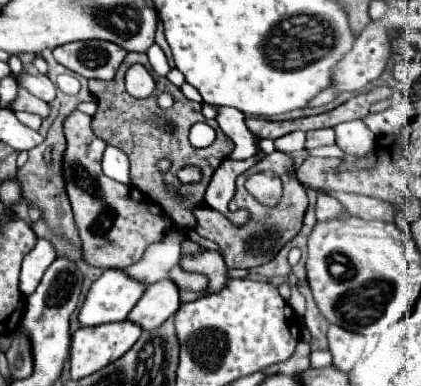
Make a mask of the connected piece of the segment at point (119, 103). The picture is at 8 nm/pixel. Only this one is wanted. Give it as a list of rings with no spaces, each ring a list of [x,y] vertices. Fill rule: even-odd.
[[[128,53],[126,59],[124,59],[124,63],[120,65],[120,69],[118,69],[118,73],[116,73],[116,77],[114,77],[112,81],[108,81],[108,83],[106,83],[106,81],[100,81],[100,79],[88,81],[90,93],[98,99],[98,111],[96,111],[96,115],[94,115],[94,119],[92,119],[92,129],[94,129],[94,133],[100,135],[104,141],[108,141],[108,143],[120,147],[120,149],[128,155],[128,159],[130,159],[130,181],[132,181],[132,185],[134,185],[136,189],[140,189],[142,193],[146,193],[154,203],[158,203],[158,205],[174,219],[176,225],[192,229],[192,227],[196,225],[196,219],[176,219],[176,215],[178,215],[178,217],[182,217],[182,215],[186,217],[186,215],[190,215],[198,205],[202,205],[204,191],[206,191],[206,187],[208,187],[208,183],[210,183],[210,179],[212,179],[212,173],[214,173],[216,167],[232,153],[234,143],[232,143],[232,139],[226,137],[226,135],[222,133],[222,129],[218,127],[218,129],[216,129],[216,141],[214,141],[212,145],[208,145],[208,147],[204,147],[204,149],[192,147],[190,141],[188,141],[188,133],[190,133],[190,127],[192,127],[194,123],[198,123],[198,121],[214,123],[214,125],[218,125],[218,123],[204,119],[204,115],[200,113],[200,103],[194,103],[194,101],[182,97],[182,91],[180,91],[176,85],[172,85],[166,77],[158,77],[156,73],[154,73],[154,81],[156,81],[156,91],[154,91],[154,95],[150,95],[150,97],[146,97],[146,99],[136,99],[136,97],[132,97],[132,95],[126,91],[126,87],[124,87],[124,73],[126,73],[126,69],[128,69],[130,65],[134,65],[134,63],[142,63],[142,65],[152,73],[152,67],[150,67],[148,59],[146,59],[146,53]],[[162,91],[168,91],[168,93],[174,97],[174,107],[170,107],[168,111],[162,111],[162,109],[156,105],[156,95],[160,95]],[[156,119],[166,119],[166,121],[176,123],[176,131],[174,131],[174,133],[164,133],[162,129],[158,129]],[[164,157],[172,161],[172,169],[170,169],[166,175],[162,175],[162,173],[158,171],[158,167],[156,167],[156,163],[158,163],[160,159],[164,159]],[[186,165],[198,165],[198,167],[202,167],[204,179],[202,179],[200,183],[194,183],[194,185],[182,185],[182,183],[180,183],[178,189],[182,189],[182,193],[186,195],[186,199],[182,197],[182,201],[174,201],[174,199],[166,193],[164,183],[172,183],[172,185],[176,187],[176,171],[180,171],[180,169],[186,167]]]

